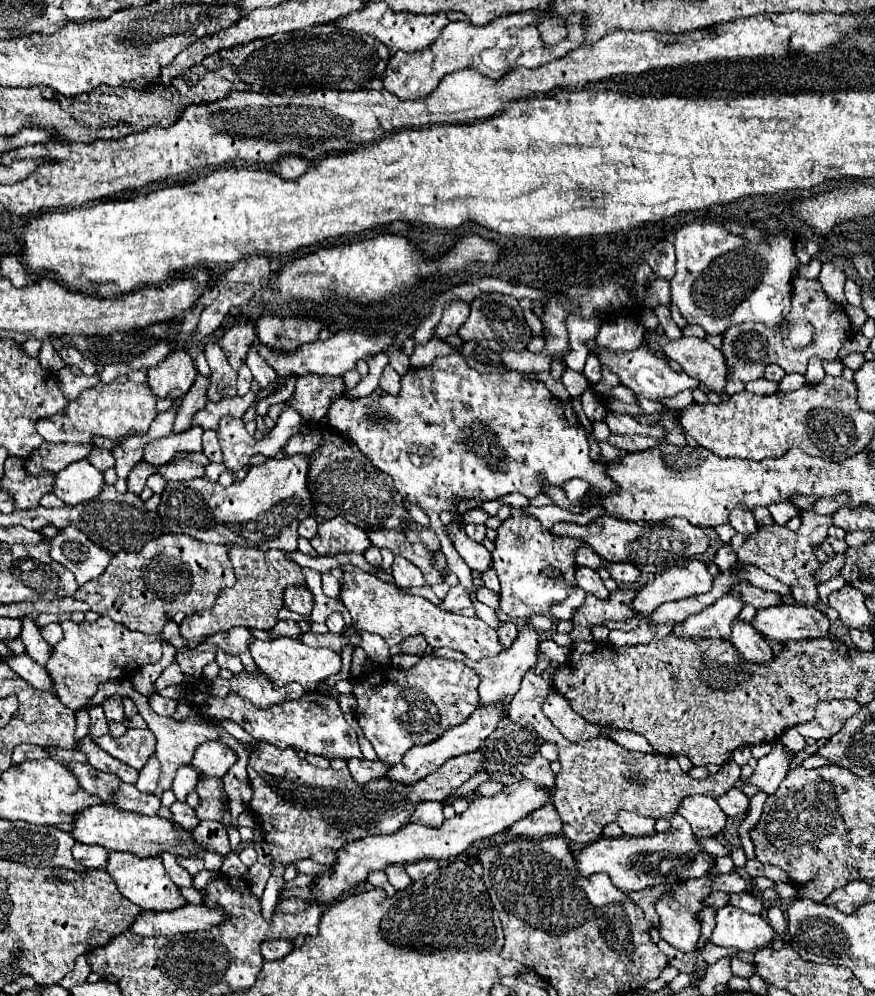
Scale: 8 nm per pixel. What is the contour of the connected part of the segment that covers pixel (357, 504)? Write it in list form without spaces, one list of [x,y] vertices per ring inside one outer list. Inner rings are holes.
[[[302,423],[300,433],[306,435],[310,431],[320,431],[322,441],[310,457],[310,477],[308,489],[314,497],[314,513],[322,519],[330,517],[346,517],[352,525],[358,525],[364,531],[370,529],[400,529],[402,521],[412,521],[412,515],[404,507],[402,497],[394,489],[390,475],[376,469],[368,459],[358,451],[358,447],[342,437],[338,431],[330,429],[326,423]]]

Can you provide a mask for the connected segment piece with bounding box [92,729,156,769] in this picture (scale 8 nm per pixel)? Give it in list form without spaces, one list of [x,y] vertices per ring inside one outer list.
[[[128,729],[122,737],[102,735],[92,739],[112,757],[136,769],[144,767],[144,763],[152,757],[154,745],[156,745],[156,739],[148,729]]]

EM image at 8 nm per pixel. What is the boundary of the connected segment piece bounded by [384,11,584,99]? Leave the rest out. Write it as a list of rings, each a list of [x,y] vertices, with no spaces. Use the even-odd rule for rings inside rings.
[[[532,11],[502,15],[484,27],[472,27],[472,25],[466,25],[460,21],[452,23],[452,25],[444,27],[444,31],[436,39],[436,43],[424,51],[392,53],[390,65],[388,65],[386,77],[384,77],[384,89],[394,93],[400,99],[418,99],[418,97],[430,95],[444,75],[454,73],[458,69],[476,69],[482,75],[492,77],[492,79],[506,75],[514,67],[534,69],[538,65],[544,65],[548,61],[562,57],[570,49],[580,47],[580,43],[584,39],[580,21],[582,21],[582,17],[570,17],[570,35],[566,37],[566,41],[562,41],[554,47],[546,47],[540,41]]]

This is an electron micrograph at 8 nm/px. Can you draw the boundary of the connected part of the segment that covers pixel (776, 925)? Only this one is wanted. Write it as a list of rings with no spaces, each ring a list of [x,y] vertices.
[[[768,908],[767,915],[774,931],[779,933],[781,936],[786,936],[786,919],[783,912],[781,912],[778,908]]]

